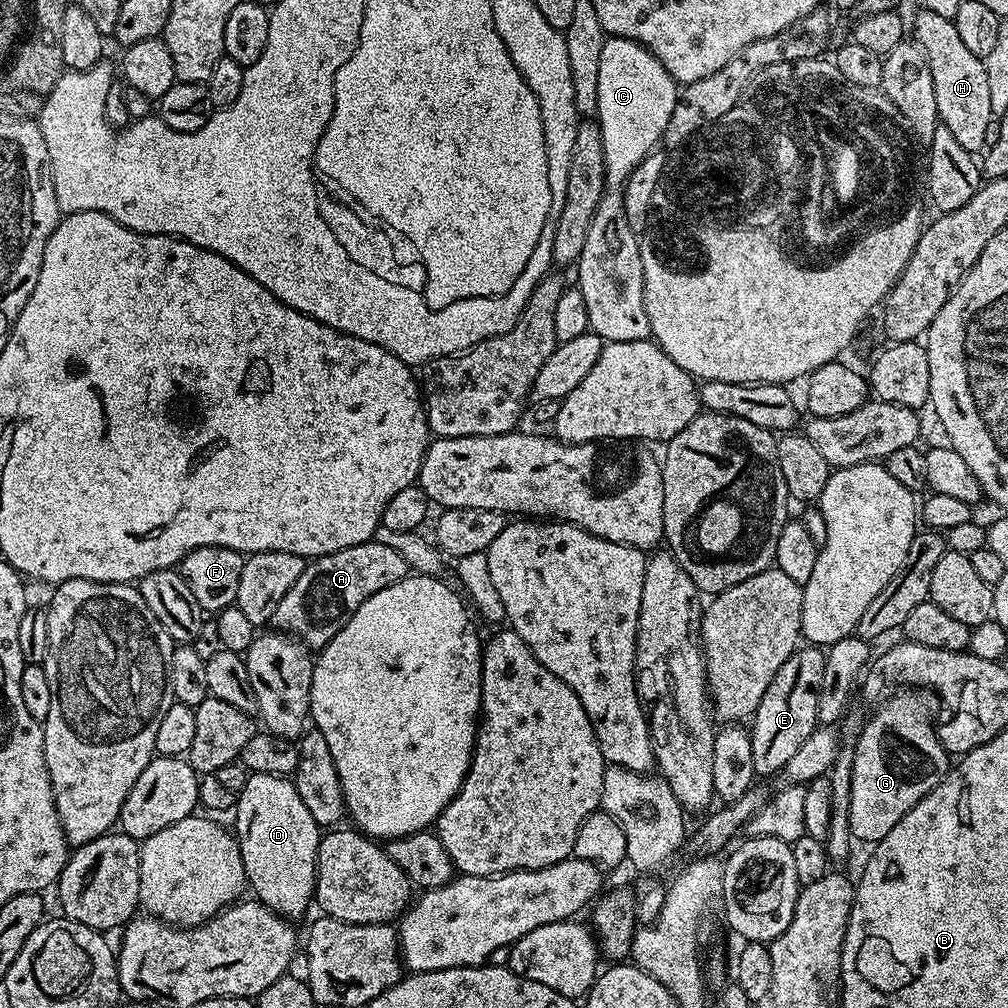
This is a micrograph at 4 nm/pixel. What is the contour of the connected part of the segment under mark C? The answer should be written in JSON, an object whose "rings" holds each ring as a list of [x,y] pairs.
{"rings":[[[608,36],[605,44],[602,46],[601,62],[598,69],[598,102],[595,112],[595,119],[600,125],[600,137],[602,138],[602,150],[604,151],[604,192],[600,195],[598,206],[592,215],[590,222],[590,234],[586,234],[586,246],[582,246],[582,254],[578,263],[575,265],[576,271],[575,283],[578,285],[582,294],[582,299],[586,302],[586,312],[589,315],[588,326],[591,331],[601,337],[604,342],[613,340],[614,342],[634,342],[635,340],[646,340],[650,336],[650,322],[646,318],[646,306],[644,305],[644,275],[642,268],[645,266],[640,254],[640,242],[638,233],[630,226],[630,222],[626,218],[626,210],[624,209],[624,184],[630,178],[630,174],[638,166],[638,162],[649,159],[656,148],[664,139],[664,131],[670,122],[670,118],[674,114],[674,106],[678,102],[678,85],[676,80],[666,70],[666,66],[662,66],[662,62],[658,62],[658,58],[652,53],[651,48],[643,48],[638,42],[627,40],[621,36]]]}

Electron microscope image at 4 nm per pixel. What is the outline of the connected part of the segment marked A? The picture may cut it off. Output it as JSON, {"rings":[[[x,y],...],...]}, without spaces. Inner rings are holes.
{"rings":[[[369,542],[350,546],[346,550],[338,550],[334,554],[315,557],[305,563],[302,574],[290,590],[286,590],[286,598],[278,602],[274,624],[279,631],[297,639],[309,649],[319,650],[328,645],[350,622],[350,618],[378,590],[386,590],[386,586],[394,586],[394,582],[402,582],[410,575],[406,561],[390,546],[382,546],[378,542]]]}

